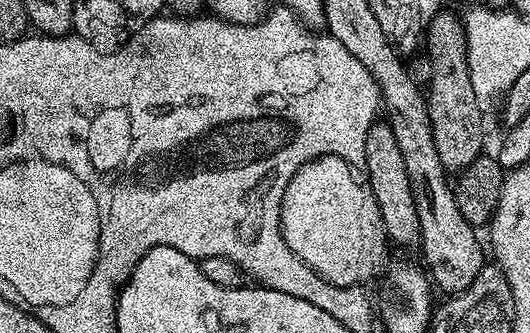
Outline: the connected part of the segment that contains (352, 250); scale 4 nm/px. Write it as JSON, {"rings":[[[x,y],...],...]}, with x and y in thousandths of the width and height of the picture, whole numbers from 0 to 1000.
{"rings":[[[634,468],[587,480],[568,498],[560,523],[553,523],[545,559],[538,559],[526,646],[526,676],[545,751],[606,838],[645,865],[685,859],[691,841],[713,832],[734,748],[719,631],[700,568],[679,532],[677,541],[670,532],[670,517],[664,495]]]}

